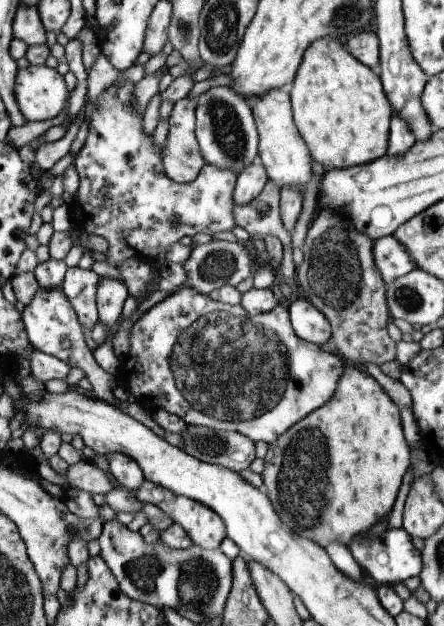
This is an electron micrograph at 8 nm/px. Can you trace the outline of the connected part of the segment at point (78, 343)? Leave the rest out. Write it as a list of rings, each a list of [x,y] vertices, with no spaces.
[[[62,286],[51,288],[50,290],[37,288],[31,301],[24,305],[23,311],[20,314],[26,338],[29,340],[33,349],[55,356],[57,359],[64,361],[70,368],[81,368],[81,371],[84,371],[87,381],[91,385],[92,390],[90,394],[93,397],[103,400],[112,406],[114,403],[118,404],[123,401],[123,406],[131,418],[145,425],[155,435],[164,439],[164,430],[152,419],[148,408],[141,402],[136,403],[119,394],[114,376],[103,371],[95,363],[92,351],[85,346],[84,338],[86,333],[83,332],[71,304],[67,301]]]

